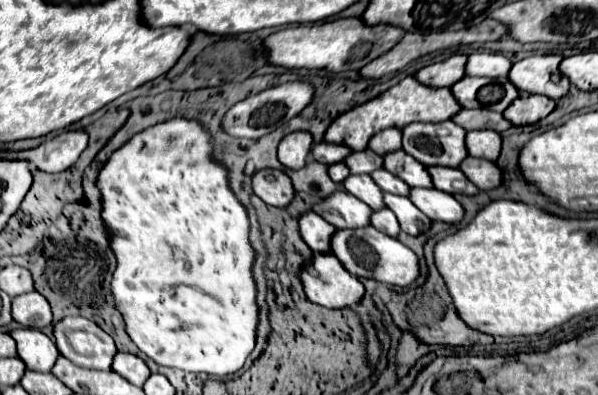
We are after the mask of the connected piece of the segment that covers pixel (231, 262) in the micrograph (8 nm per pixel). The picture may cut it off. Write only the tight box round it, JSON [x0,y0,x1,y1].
[97,120,257,376]

